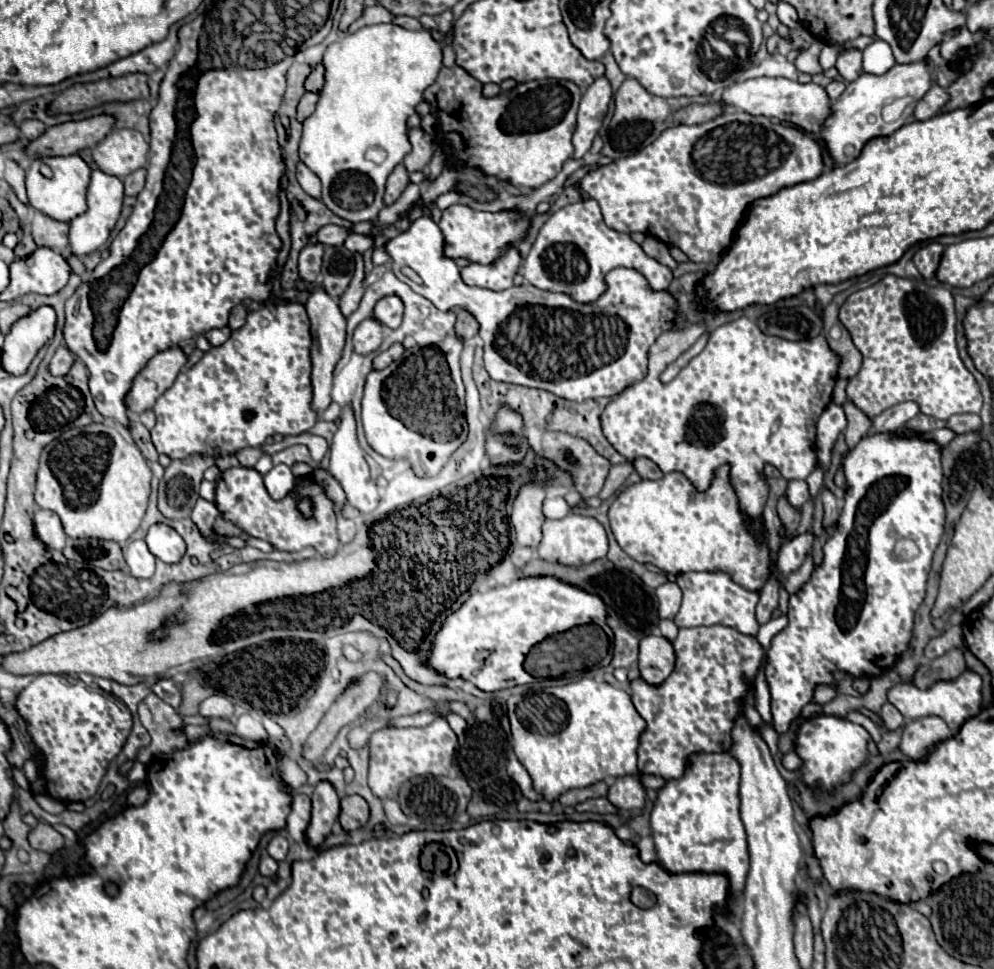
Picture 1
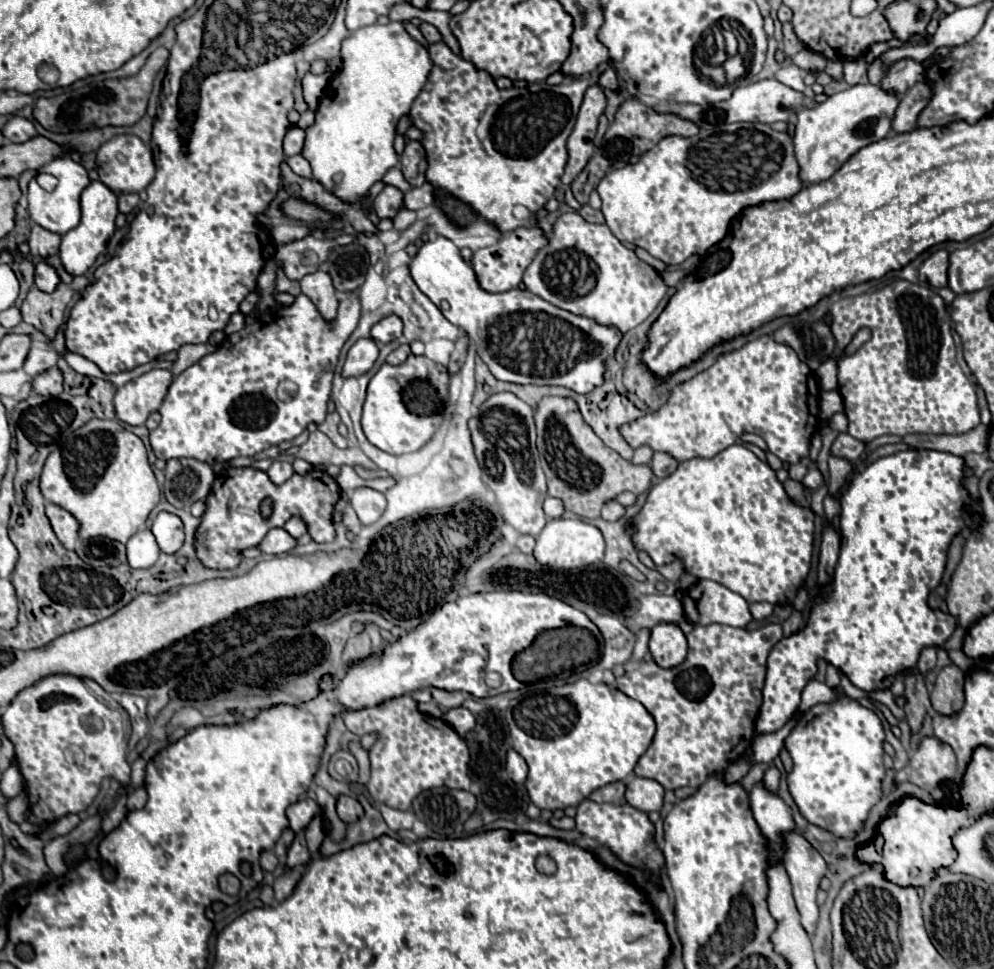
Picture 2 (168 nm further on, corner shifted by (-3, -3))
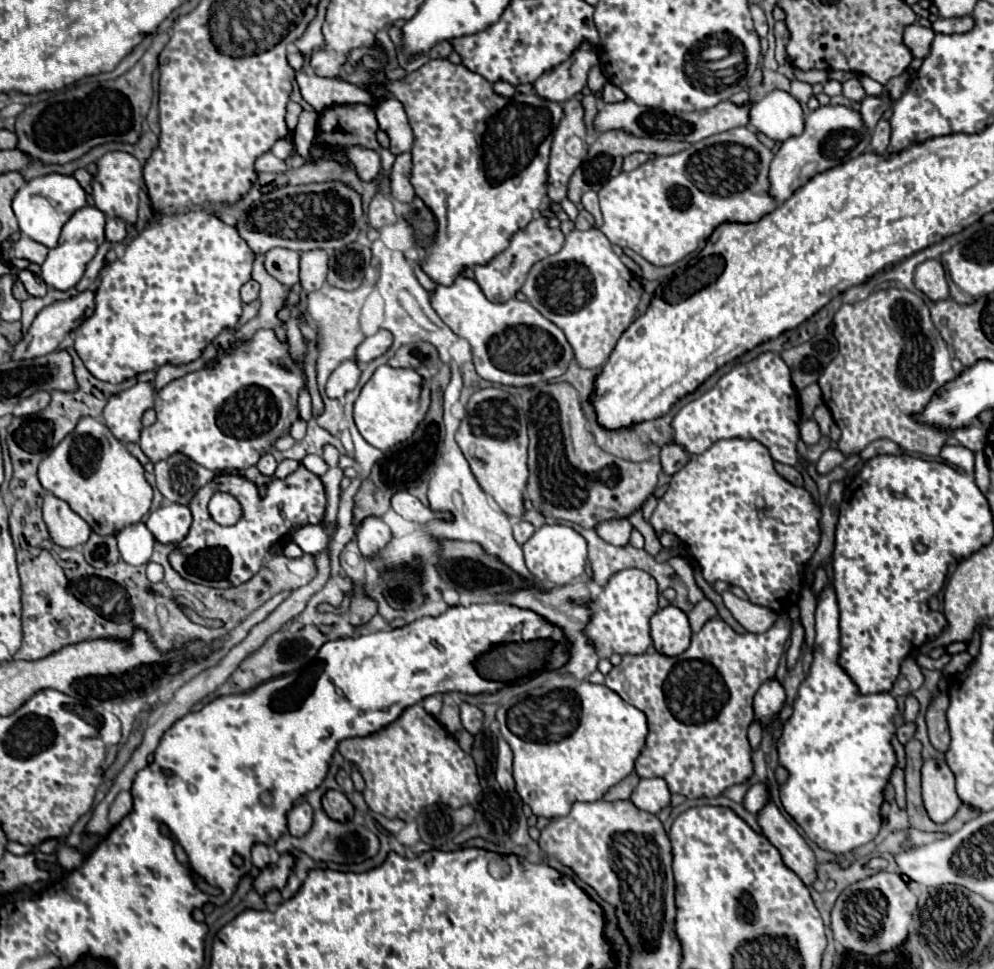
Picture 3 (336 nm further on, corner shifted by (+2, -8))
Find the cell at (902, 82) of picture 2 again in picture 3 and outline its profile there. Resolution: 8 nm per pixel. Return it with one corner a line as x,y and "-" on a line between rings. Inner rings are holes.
885,92
881,98
867,96
867,98
861,102
859,114
861,114
863,124
865,124
869,130
873,130
873,126
879,122
879,118
883,116
883,112
887,110
887,100
889,100
889,94

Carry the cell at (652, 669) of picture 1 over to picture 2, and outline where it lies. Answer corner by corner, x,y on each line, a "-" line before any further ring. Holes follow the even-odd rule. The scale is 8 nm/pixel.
662,623
652,627
650,635
650,655
652,659
664,667
678,667
686,659
686,637
678,625

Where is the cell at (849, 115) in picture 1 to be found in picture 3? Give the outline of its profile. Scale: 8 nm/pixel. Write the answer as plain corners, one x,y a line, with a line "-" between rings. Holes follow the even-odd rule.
821,106
805,118
805,132
781,144
769,166
769,196
783,204
797,188
809,182
815,174
841,166
869,150
871,132
861,126
857,112
847,106

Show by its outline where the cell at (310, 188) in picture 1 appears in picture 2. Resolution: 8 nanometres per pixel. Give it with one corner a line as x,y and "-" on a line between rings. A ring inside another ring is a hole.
294,155
294,157
288,157
288,165
292,167
292,171
304,179
312,179
312,169
310,169
310,163
302,157
302,155

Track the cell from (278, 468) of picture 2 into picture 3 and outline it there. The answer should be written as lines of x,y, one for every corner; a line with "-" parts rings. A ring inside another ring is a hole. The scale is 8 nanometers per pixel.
267,452
267,454
263,454
261,458
259,458
259,462
255,464
263,474
267,474
267,476
271,476
273,472
275,472
275,468
277,468
277,462
275,462
275,458

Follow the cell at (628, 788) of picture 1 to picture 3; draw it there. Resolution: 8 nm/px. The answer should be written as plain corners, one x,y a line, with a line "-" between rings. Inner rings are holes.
643,778
631,794
631,802
651,814
657,814
661,808
665,808
669,800
671,792
663,778

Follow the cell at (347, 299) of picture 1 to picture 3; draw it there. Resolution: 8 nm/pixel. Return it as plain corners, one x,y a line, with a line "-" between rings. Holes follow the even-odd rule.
259,330
253,340
237,344
227,352
219,352
217,360
207,368
191,372
161,388
155,394
153,406
157,412
157,420
155,424
141,430
139,446
145,456
151,462
159,462
175,452
181,452
209,470
245,470
249,466
255,466
263,454
271,452
277,438
289,434
291,424
299,418
297,398
305,384
305,376
301,374
303,364
301,368
293,364
293,370
285,372
277,366
277,362
293,364
287,356
287,344
281,344
275,338
273,330

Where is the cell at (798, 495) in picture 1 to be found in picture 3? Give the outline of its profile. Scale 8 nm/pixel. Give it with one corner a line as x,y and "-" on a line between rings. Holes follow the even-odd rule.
829,448
829,450
823,452
823,456
819,458
819,462
817,462
817,470
819,470
821,474
827,474
827,472
833,470
835,466
841,466
845,460
847,460
847,456
845,456
841,450
837,450
837,448

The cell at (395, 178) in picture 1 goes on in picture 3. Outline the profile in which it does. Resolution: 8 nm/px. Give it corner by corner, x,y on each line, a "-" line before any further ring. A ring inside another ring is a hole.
381,192
375,194
375,198
371,200
367,216
369,216
369,224
371,224
375,230
381,230
381,228
387,226
387,224
395,224
395,220
397,220
397,216
395,216
395,212
393,212
393,202
391,202
391,198
385,196
385,194
381,194

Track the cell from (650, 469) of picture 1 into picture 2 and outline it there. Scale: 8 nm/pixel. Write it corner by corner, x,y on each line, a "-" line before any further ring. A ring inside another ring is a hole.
654,453
650,467
652,467
652,473
658,479
662,479
662,477
668,477
670,473
674,473
674,469
678,467
678,463
670,455
666,455
666,453

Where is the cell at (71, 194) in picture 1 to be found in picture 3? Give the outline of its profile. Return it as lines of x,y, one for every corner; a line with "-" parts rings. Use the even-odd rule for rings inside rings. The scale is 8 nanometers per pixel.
47,174
47,176
29,180
23,188
17,190
17,194
13,198
13,212
17,216
19,230
25,236
29,236
31,240
35,240
47,248
55,248
63,224
73,216
73,212
77,212
85,204
87,204
87,194
73,176

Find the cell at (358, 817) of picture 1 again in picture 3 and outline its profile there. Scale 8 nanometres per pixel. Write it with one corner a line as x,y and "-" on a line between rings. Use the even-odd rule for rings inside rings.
327,790
321,798
321,804
323,804
323,810
329,814
329,818
337,820
337,822
345,822
345,820
351,820
355,810
353,810
353,804
349,802
349,798
339,792
339,790

